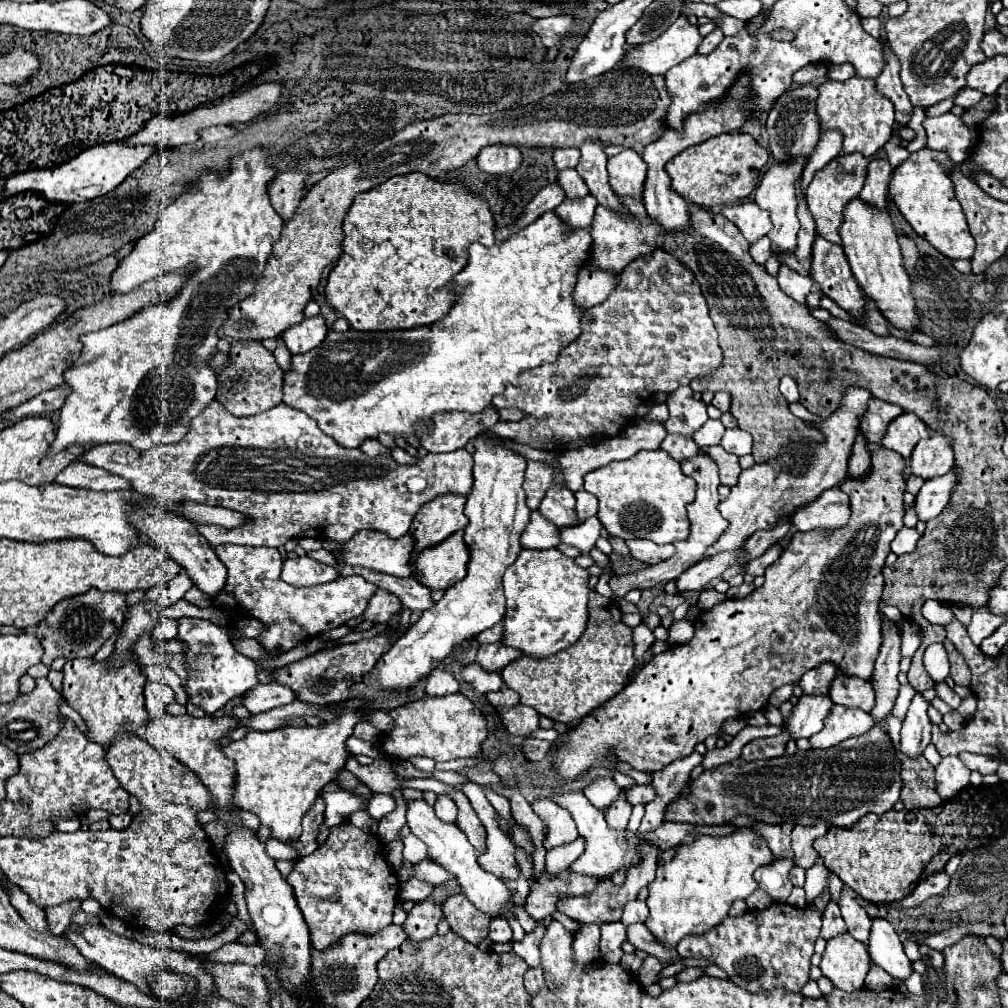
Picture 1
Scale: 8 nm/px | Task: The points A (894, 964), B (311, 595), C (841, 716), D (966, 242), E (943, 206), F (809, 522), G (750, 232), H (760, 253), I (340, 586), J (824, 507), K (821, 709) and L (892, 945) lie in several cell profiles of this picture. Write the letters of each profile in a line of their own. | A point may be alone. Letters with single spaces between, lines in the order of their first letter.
A L
B I
C
D E
F J
G
H
K

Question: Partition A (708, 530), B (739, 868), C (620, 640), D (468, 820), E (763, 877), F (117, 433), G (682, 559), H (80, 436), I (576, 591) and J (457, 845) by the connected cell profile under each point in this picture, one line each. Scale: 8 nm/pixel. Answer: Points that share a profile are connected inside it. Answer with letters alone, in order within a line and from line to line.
A G
B
C
D
E
F H
I
J

